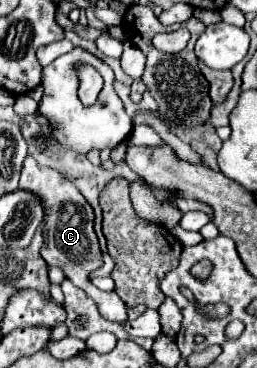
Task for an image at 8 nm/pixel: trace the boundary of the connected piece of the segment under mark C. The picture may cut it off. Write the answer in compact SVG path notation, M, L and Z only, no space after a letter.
M27 156L25 158L25 164L21 168L21 180L19 180L19 188L21 190L27 190L27 192L35 192L37 196L41 196L45 200L45 218L49 220L47 222L47 228L45 228L45 246L41 250L41 256L45 258L45 262L49 266L59 266L65 276L79 288L83 288L89 297L95 300L97 304L97 310L101 312L103 318L111 320L111 322L125 322L127 320L127 306L119 300L119 296L115 291L105 292L99 288L95 288L89 280L89 274L99 268L103 264L103 258L101 258L101 248L99 248L99 240L95 236L95 230L93 230L93 208L87 204L87 200L81 196L81 192L77 188L73 188L73 182L65 180L65 176L61 176L59 172L53 172L53 168L45 168L41 164L37 164L37 160L33 160L33 156Z

